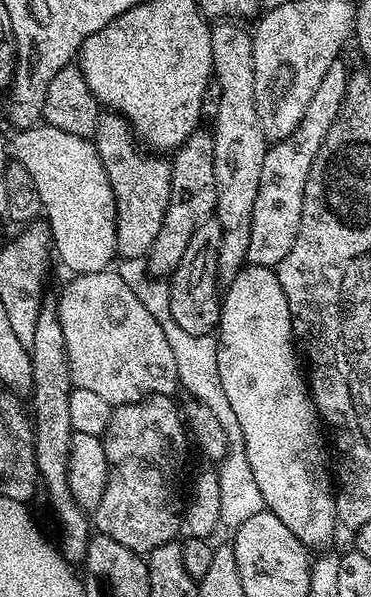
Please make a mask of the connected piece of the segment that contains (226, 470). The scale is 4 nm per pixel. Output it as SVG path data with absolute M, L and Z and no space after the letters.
M141 257L125 259L122 266L116 269L122 282L131 286L134 294L144 303L147 313L160 323L160 331L168 338L168 347L172 347L172 355L176 355L176 367L178 368L178 383L183 390L187 389L193 400L203 401L208 407L212 407L212 415L220 419L220 428L224 430L228 438L227 455L217 466L216 480L220 487L220 515L218 520L221 528L236 531L252 515L263 512L262 496L260 487L256 487L256 477L252 475L252 467L246 458L246 448L242 442L240 423L236 419L236 411L228 403L228 395L224 395L224 387L220 383L220 367L218 366L218 343L213 336L197 337L188 335L188 331L180 331L180 323L172 319L170 310L170 286L162 279L148 279L146 262Z

